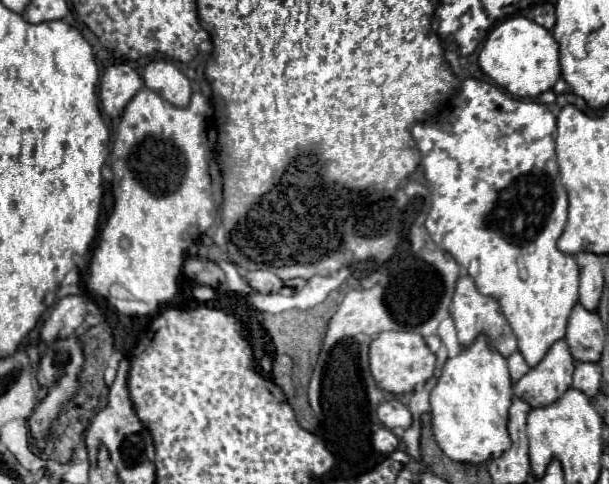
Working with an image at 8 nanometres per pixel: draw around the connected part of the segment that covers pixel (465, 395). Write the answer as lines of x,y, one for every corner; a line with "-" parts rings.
479,336
473,346
449,358
431,390
433,434
439,448
453,462
485,464
497,454
509,450
509,406
513,402
513,382
509,378
507,360
489,348
487,338

